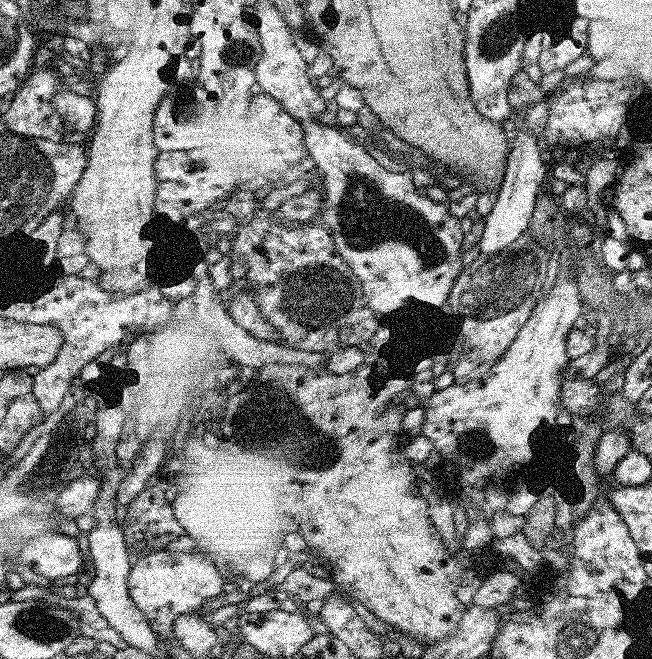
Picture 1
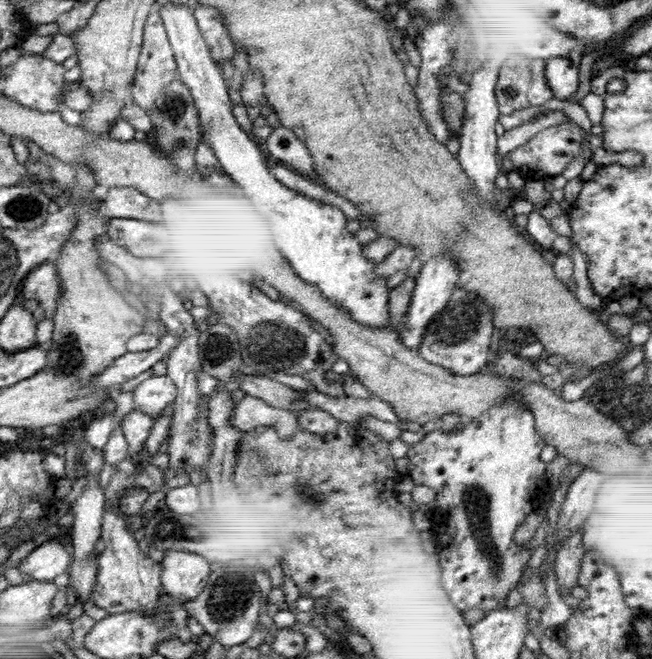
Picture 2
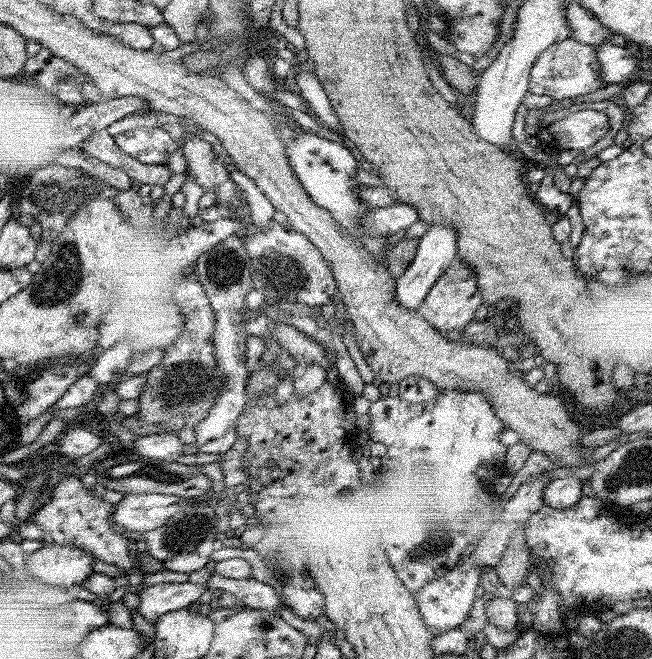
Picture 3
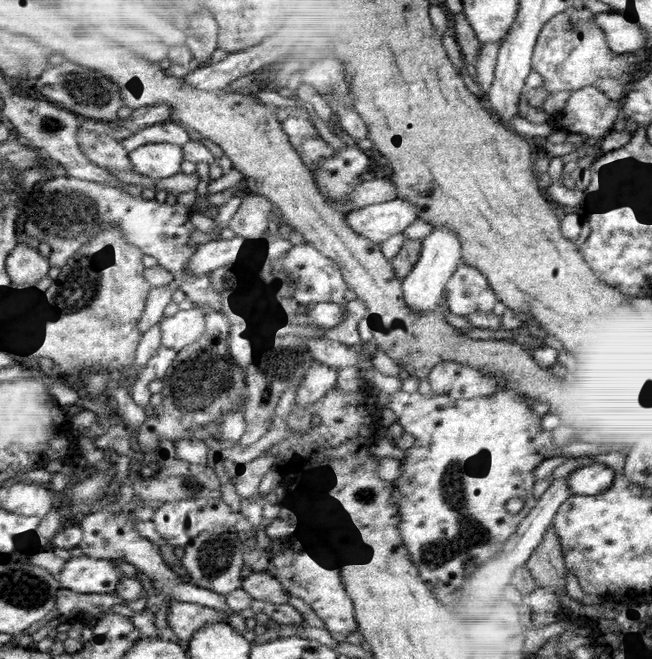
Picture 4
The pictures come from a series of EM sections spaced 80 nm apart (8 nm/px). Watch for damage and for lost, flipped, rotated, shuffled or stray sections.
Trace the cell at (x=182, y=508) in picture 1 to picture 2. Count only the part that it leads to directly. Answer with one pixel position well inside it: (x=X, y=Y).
(x=184, y=576)

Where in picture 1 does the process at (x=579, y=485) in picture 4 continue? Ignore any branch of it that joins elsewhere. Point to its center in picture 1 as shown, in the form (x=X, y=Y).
(x=637, y=469)

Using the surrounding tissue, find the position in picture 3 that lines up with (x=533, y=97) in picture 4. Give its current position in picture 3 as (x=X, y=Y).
(x=526, y=115)

